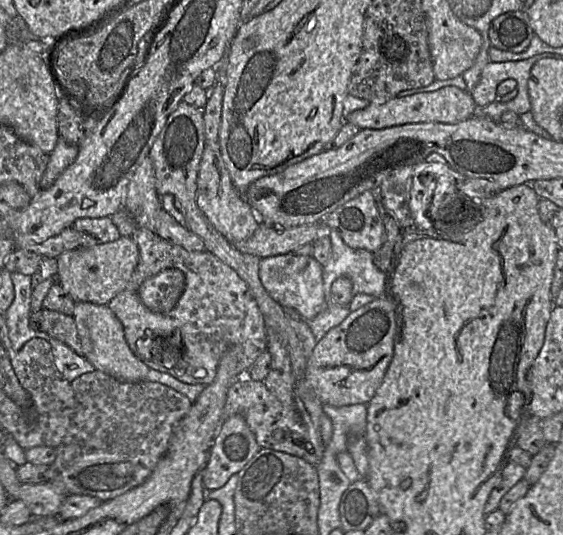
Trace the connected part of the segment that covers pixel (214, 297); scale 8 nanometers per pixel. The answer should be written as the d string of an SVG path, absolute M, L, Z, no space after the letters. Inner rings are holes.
M137 228L131 238L139 249L139 261L126 288L107 305L122 323L125 339L134 355L150 369L172 375L188 384L211 384L217 374L223 356L230 362L230 376L243 378L247 370L267 347L267 328L264 316L246 282L231 267L213 253L188 251L170 243L155 232ZM165 269L178 269L185 275L185 288L175 307L168 313L157 313L148 309L140 300L138 290L148 278Z

